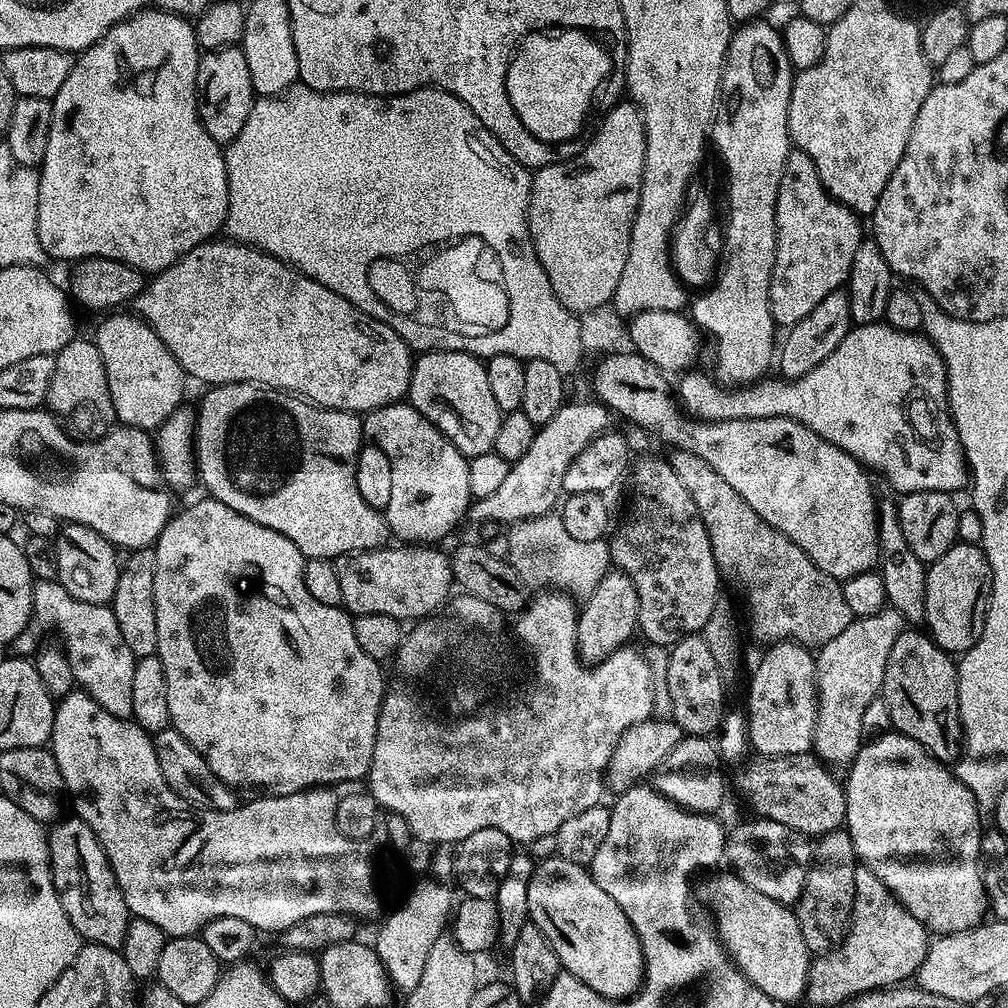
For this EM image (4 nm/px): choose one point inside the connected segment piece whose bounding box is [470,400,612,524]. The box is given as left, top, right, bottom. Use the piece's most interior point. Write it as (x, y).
(532, 481)

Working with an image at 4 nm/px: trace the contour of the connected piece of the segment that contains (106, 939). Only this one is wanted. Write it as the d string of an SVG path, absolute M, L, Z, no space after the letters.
M79 818L71 819L55 823L48 834L52 880L56 884L56 891L61 893L70 922L85 941L119 949L130 919L124 896L90 826Z

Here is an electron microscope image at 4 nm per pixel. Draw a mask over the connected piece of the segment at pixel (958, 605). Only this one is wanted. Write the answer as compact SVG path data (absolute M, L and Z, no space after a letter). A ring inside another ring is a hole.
M957 542L947 548L936 560L927 565L924 578L924 619L928 624L931 639L949 654L963 654L976 642L978 635L978 616L976 620L976 607L980 604L980 595L985 595L986 585L990 580L988 561L984 559L984 553L975 544Z

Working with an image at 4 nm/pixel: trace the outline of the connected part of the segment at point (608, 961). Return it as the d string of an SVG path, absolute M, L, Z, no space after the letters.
M555 854L549 856L549 860L539 861L527 885L526 910L532 915L529 916L531 923L542 930L565 973L575 976L597 993L612 998L631 997L644 979L644 952L635 930L625 920L623 912L616 907L610 894L606 894L606 890L594 882L591 871L585 865L562 860Z

